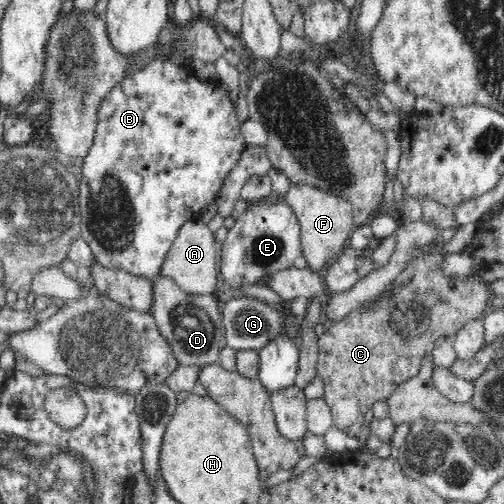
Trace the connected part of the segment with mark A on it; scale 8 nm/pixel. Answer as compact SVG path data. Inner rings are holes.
M200 218L188 220L186 224L182 224L162 262L161 275L173 278L177 285L188 294L214 295L216 280L218 280L216 264L218 264L219 252L214 238L209 225L202 222Z

